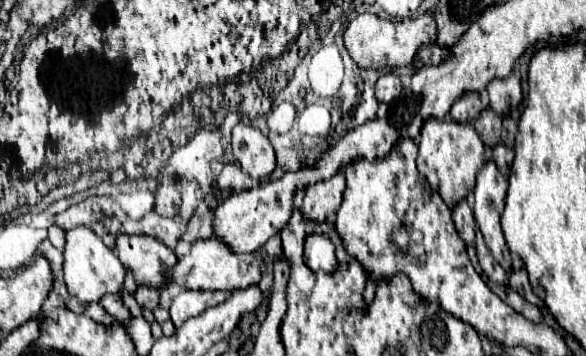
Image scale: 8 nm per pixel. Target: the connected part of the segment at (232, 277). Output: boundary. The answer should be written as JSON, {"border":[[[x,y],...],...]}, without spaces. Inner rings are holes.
{"border":[[[209,237],[193,243],[193,249],[189,255],[179,257],[177,265],[167,271],[173,283],[179,283],[187,289],[207,289],[207,291],[235,291],[235,289],[247,289],[249,285],[255,285],[261,281],[261,275],[265,271],[263,257],[255,253],[235,253],[225,241],[219,237]]]}

